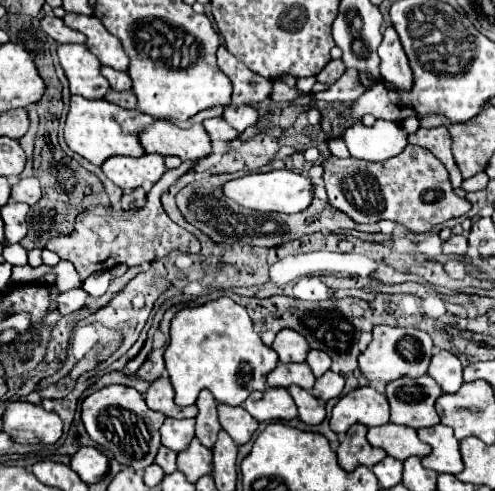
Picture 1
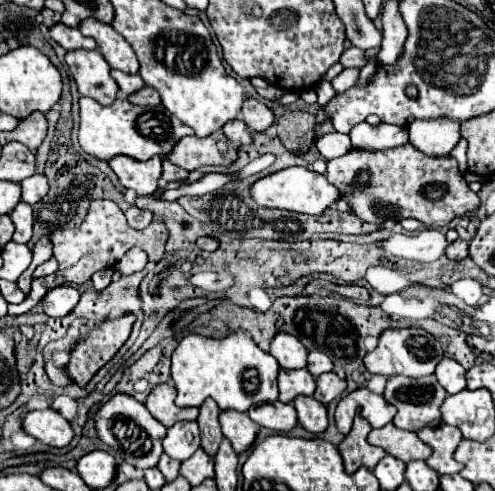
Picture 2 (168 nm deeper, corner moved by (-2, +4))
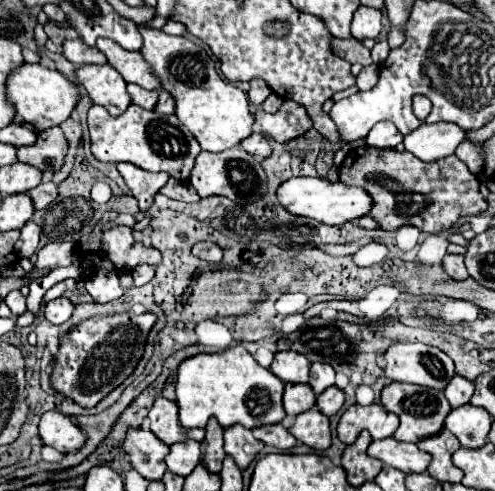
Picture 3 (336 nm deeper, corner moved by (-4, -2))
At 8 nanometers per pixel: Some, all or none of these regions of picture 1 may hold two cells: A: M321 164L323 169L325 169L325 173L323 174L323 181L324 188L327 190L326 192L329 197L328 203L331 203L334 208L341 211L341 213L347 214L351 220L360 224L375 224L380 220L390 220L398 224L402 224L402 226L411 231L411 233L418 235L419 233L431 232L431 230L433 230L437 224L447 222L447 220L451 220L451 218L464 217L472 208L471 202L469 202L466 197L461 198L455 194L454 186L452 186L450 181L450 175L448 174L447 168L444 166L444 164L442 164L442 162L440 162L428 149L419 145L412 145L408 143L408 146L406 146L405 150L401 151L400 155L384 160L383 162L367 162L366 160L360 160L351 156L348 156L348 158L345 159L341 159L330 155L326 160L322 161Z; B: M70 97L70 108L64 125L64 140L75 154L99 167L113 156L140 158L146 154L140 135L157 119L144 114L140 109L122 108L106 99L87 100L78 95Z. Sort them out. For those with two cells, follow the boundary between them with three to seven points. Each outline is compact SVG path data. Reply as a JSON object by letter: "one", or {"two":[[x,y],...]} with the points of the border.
{"A":"one","B":"one"}

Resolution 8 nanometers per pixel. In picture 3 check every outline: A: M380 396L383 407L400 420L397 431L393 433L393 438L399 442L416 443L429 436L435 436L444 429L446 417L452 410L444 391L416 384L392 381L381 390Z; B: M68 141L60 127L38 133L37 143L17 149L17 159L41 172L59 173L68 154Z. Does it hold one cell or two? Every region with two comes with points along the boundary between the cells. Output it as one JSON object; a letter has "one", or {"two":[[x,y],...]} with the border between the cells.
{"A":"one","B":"one"}

